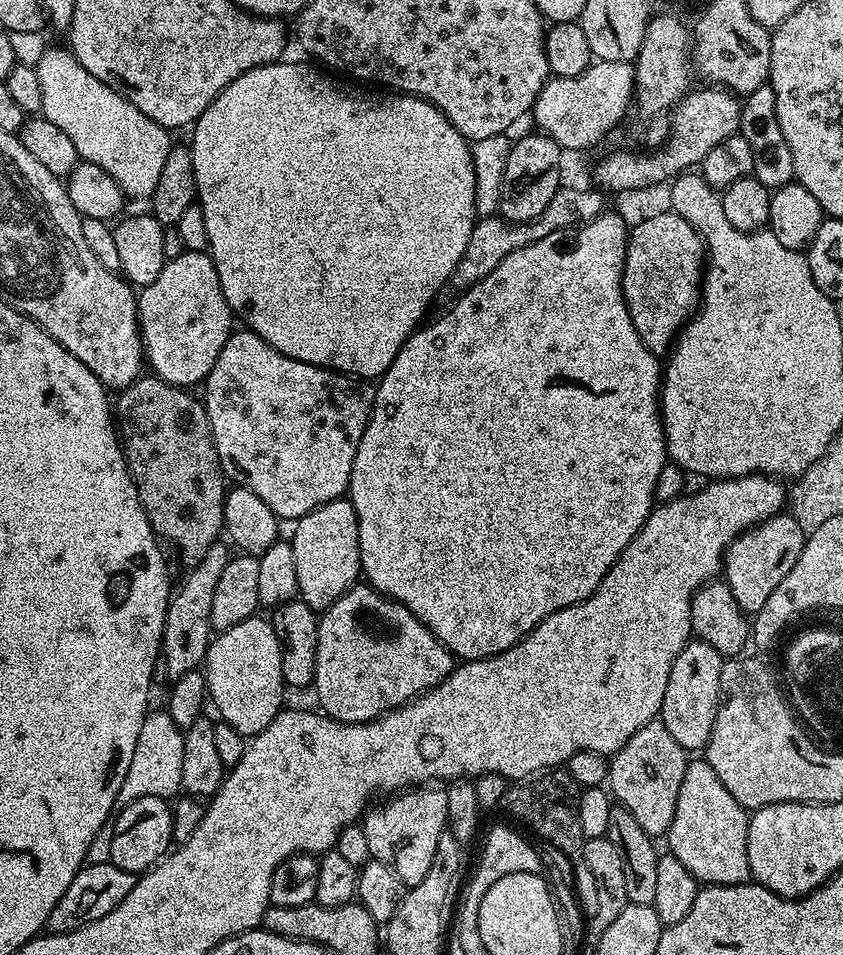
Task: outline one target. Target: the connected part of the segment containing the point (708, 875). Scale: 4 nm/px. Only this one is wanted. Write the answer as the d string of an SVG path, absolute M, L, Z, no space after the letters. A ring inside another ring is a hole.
M696 759L686 766L682 790L678 790L674 822L670 822L666 837L667 851L678 858L678 862L682 862L682 866L686 866L686 870L690 870L690 874L694 874L701 885L734 886L749 883L752 880L746 850L749 813L741 804L734 802L730 790L718 782L718 774L714 774L707 759Z

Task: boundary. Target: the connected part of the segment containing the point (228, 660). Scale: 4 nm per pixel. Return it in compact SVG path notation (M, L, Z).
M257 614L238 622L238 626L230 626L225 632L213 635L212 642L208 646L208 653L202 665L204 679L208 682L208 696L210 704L216 707L219 719L225 724L234 726L238 734L246 738L256 736L285 707L284 692L286 685L282 678L282 654L280 653L280 643L278 634L272 628L271 619L262 618Z

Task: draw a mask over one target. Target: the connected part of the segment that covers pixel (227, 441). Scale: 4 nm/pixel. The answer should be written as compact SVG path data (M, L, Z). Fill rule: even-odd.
M251 330L243 331L233 331L226 346L222 346L222 354L218 354L218 362L214 362L210 374L204 379L202 403L208 415L214 446L220 459L220 468L224 471L225 477L233 485L246 490L254 490L254 494L258 494L258 498L262 498L262 502L266 502L266 506L270 506L272 513L281 521L295 522L301 520L306 514L310 514L310 510L318 510L318 506L331 500L341 499L347 493L350 470L354 466L354 454L358 454L358 442L362 442L362 434L366 430L368 419L372 413L372 396L369 393L364 393L356 385L359 383L353 377L333 372L331 368L319 368L313 364L298 362L294 358L274 350L274 346L267 344L258 333Z

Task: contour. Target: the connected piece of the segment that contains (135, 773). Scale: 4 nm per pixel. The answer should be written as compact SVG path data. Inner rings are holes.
M166 710L149 711L138 734L138 746L134 746L134 758L130 758L130 770L126 770L122 790L118 790L117 809L125 808L130 802L143 796L172 798L181 791L183 741L182 729L174 722L174 718L170 718Z

